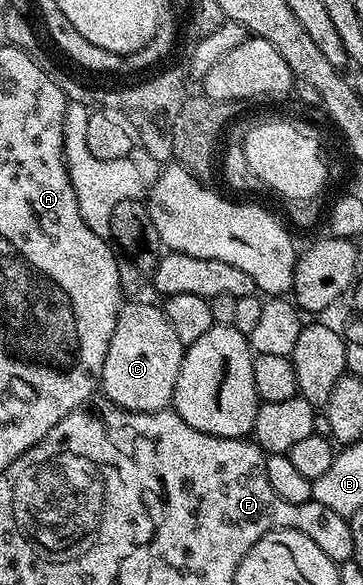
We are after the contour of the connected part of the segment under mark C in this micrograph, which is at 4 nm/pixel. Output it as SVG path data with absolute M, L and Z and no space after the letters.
M130 300L123 305L112 332L112 340L108 340L108 356L104 356L100 390L114 401L111 403L117 409L150 414L153 410L167 409L173 403L176 376L180 372L184 347L176 337L176 332L172 332L172 324L168 324L165 313L159 307L157 310L150 302L134 301L138 300Z

